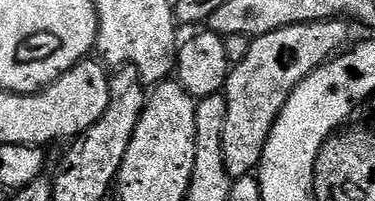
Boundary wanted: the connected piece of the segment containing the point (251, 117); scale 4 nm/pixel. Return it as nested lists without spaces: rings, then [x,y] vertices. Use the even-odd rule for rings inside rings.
[[[344,18],[287,26],[256,37],[247,50],[247,58],[230,67],[223,93],[227,102],[227,122],[223,126],[223,166],[227,166],[227,174],[234,180],[252,176],[260,168],[263,146],[287,98],[291,98],[295,86],[299,86],[303,78],[326,60],[333,59],[354,39],[349,28],[352,28],[350,21]]]

